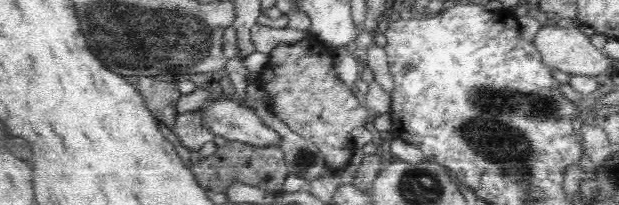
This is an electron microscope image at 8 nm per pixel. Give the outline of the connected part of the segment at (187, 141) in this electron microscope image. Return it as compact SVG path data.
M199 110L177 115L172 131L179 139L179 142L194 153L196 153L205 142L211 142L214 138L214 134L201 125Z

